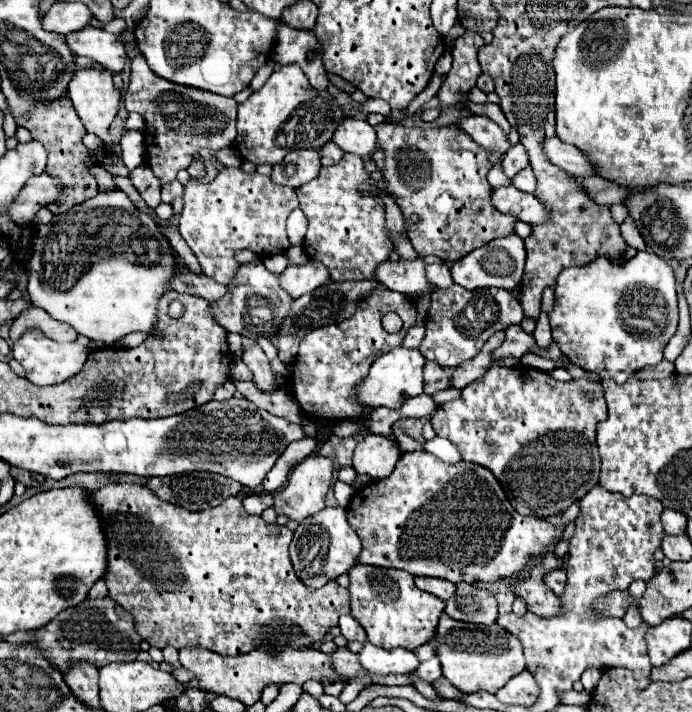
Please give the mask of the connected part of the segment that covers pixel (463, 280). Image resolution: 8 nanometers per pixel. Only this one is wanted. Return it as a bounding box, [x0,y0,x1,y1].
[450,234,526,290]

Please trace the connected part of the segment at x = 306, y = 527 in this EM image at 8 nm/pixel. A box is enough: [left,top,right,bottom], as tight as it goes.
[290,506,362,588]

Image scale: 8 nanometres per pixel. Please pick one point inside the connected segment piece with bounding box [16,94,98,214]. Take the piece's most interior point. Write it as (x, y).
(55, 123)

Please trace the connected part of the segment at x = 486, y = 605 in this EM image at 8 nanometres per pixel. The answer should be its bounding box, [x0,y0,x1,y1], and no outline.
[446,582,498,624]

